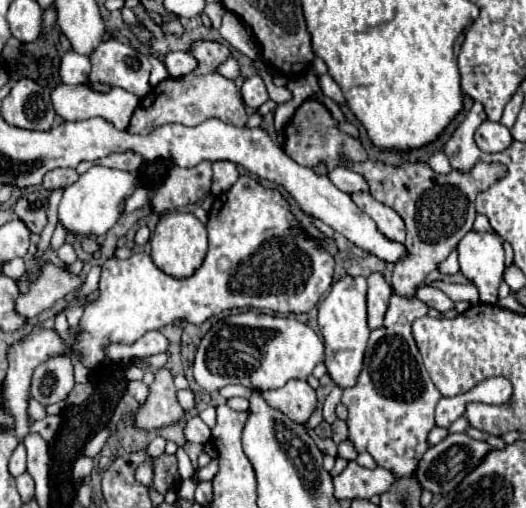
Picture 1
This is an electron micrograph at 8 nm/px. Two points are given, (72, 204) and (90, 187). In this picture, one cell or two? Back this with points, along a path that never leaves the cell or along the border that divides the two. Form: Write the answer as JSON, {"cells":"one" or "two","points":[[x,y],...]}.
{"cells":"one","points":[[79,194]]}

